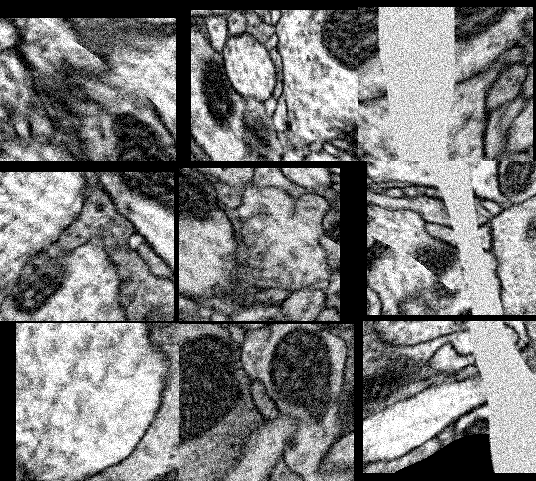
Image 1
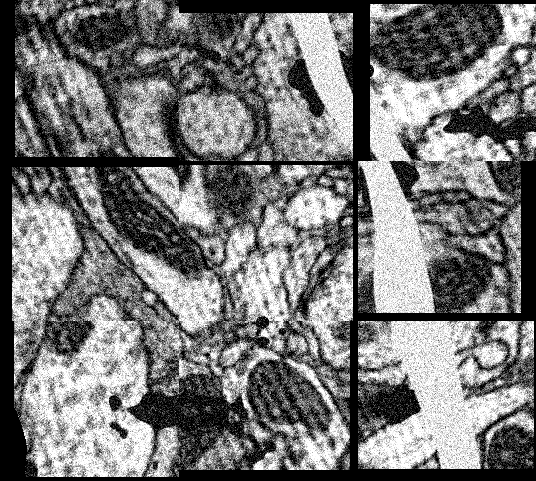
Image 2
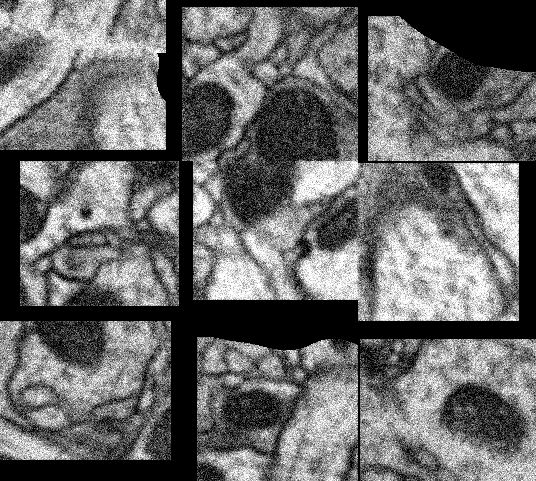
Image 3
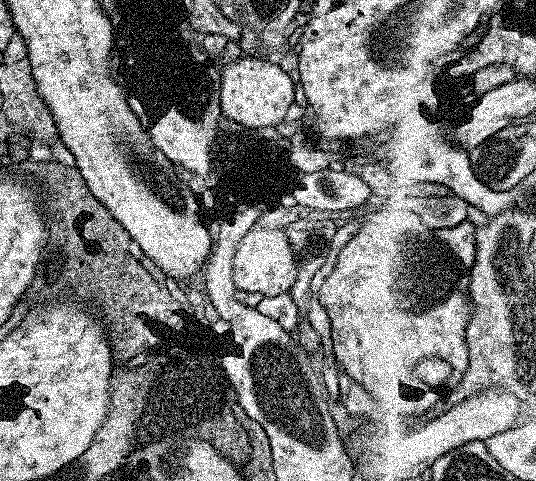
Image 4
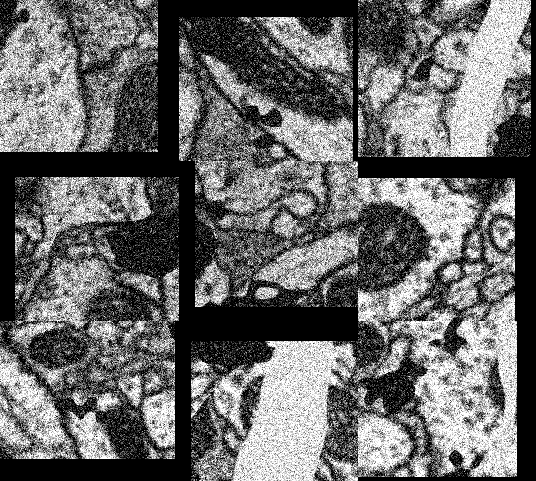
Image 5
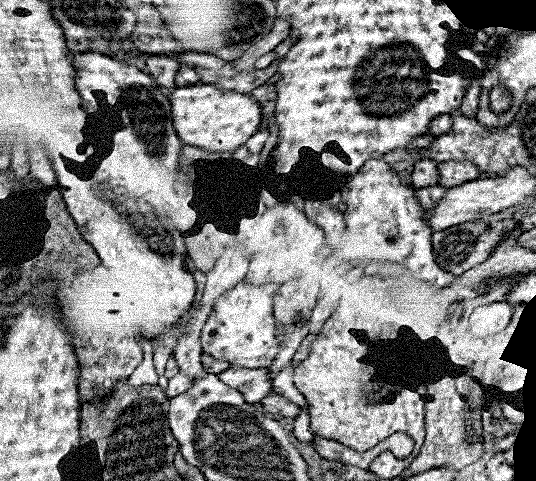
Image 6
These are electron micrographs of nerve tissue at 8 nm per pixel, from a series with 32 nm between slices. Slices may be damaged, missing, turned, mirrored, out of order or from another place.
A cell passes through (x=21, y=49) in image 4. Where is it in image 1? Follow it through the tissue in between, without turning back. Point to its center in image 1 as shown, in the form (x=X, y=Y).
(x=3, y=33)

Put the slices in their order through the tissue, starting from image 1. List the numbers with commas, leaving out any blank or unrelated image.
1, 2, 5, 6, 3, 4

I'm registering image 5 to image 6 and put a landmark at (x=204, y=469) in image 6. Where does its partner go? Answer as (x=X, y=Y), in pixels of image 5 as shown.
(x=329, y=457)

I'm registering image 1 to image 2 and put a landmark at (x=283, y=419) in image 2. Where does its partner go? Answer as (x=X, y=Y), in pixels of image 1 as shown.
(x=291, y=401)

